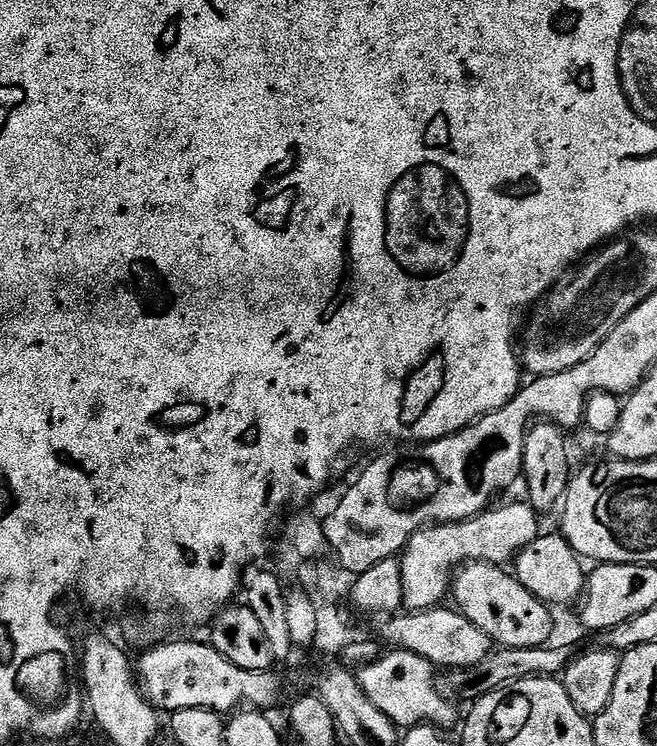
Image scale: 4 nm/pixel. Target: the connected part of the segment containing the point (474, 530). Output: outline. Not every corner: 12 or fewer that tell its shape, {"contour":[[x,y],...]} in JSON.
{"contour":[[531,504],[431,525],[398,557],[402,604],[424,612],[473,562],[507,565],[541,535]]}

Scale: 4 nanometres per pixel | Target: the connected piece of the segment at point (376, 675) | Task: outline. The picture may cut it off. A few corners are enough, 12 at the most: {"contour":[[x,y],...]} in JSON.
{"contour":[[388,650],[359,669],[366,698],[397,729],[456,720],[437,669]]}

